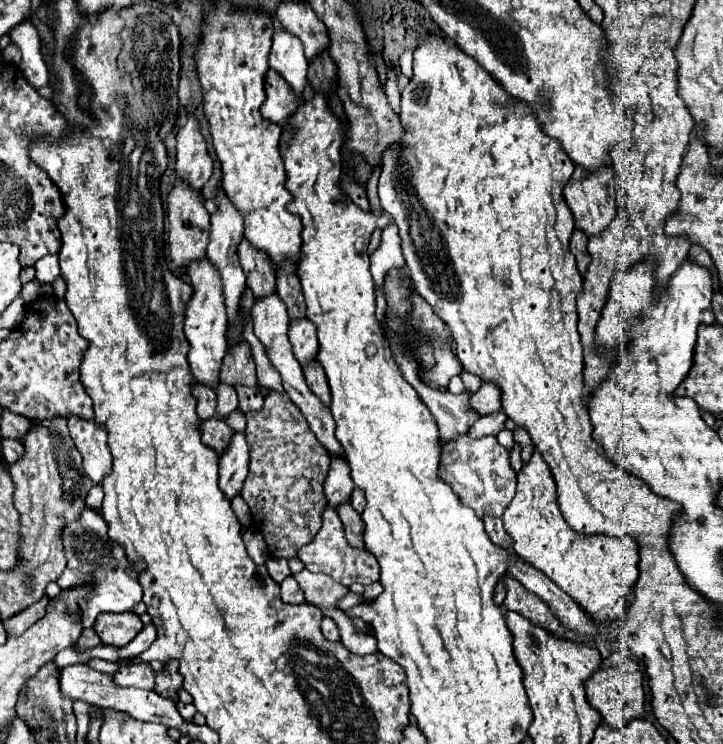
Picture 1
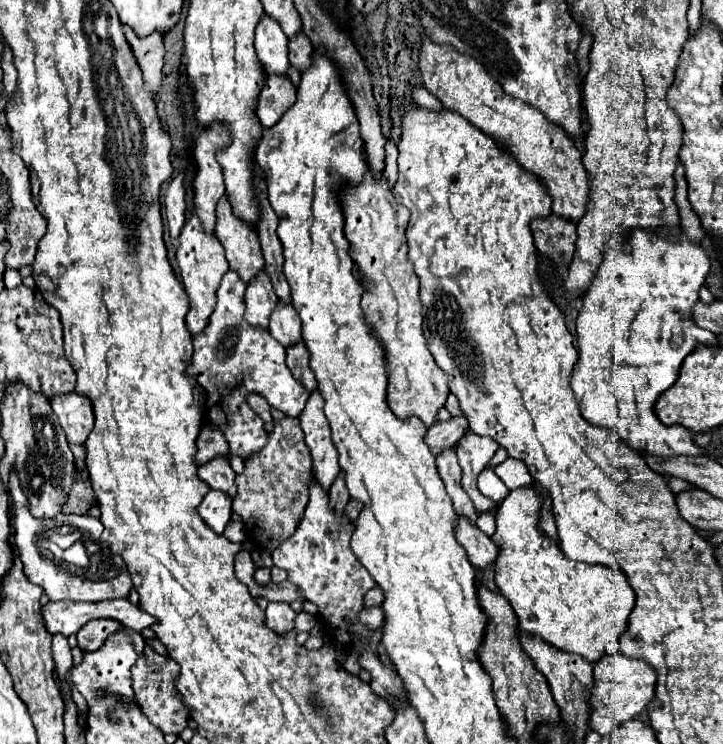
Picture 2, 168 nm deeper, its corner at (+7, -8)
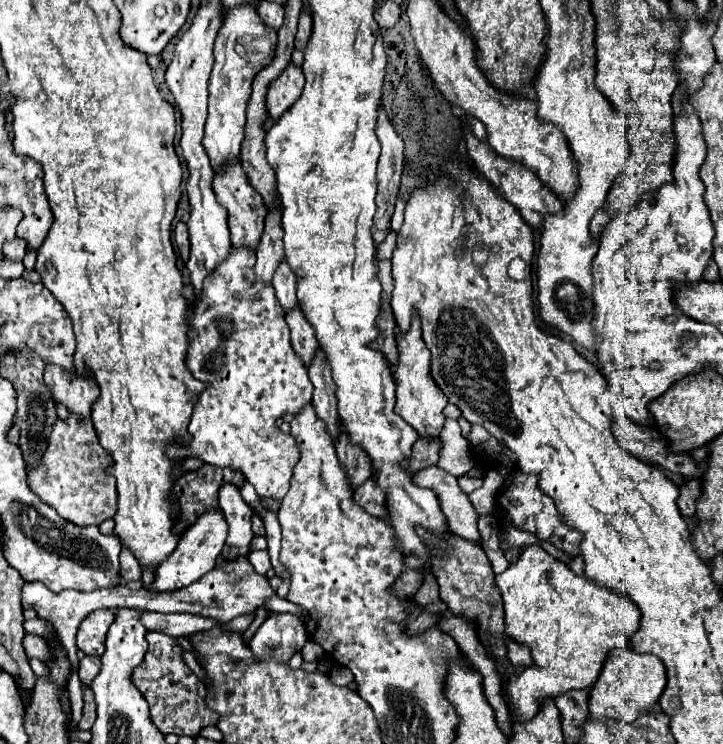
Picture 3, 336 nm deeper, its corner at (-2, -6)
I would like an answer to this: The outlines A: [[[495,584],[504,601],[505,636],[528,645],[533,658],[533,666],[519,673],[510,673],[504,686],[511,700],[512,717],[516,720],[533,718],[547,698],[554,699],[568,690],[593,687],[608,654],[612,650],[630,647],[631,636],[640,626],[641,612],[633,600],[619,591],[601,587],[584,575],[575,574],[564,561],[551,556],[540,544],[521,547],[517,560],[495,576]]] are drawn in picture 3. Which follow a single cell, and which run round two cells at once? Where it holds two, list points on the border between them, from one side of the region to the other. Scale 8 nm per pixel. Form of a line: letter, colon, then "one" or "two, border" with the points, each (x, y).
A: one

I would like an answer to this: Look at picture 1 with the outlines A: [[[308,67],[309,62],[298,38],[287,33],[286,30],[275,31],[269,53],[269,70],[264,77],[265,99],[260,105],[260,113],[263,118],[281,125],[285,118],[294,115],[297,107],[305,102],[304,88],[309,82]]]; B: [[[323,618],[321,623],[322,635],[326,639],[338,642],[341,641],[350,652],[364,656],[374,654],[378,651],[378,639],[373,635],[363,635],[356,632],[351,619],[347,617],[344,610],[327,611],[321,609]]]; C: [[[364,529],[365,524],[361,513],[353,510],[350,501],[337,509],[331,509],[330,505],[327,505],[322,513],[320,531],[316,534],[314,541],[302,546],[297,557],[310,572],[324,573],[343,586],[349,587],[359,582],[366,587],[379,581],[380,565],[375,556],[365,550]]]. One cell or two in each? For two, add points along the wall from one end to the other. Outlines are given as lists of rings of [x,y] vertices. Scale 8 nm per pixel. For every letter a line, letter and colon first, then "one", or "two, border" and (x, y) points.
A: two, border (269, 68), (271, 67), (287, 83), (300, 103)
B: two, border (325, 617), (331, 617), (336, 622), (341, 640)
C: two, border (337, 509), (337, 516), (343, 526), (345, 539), (354, 547), (364, 549)

